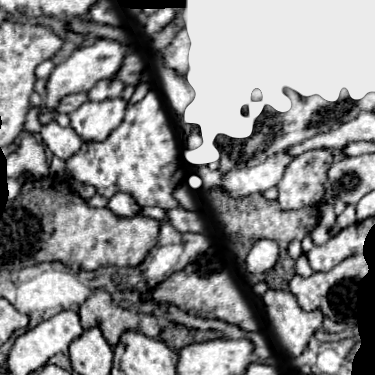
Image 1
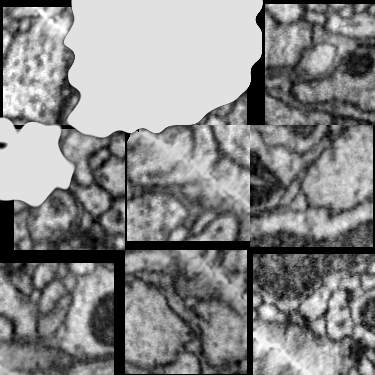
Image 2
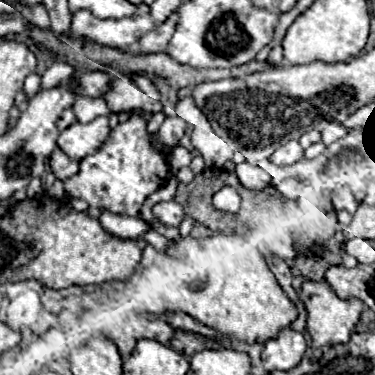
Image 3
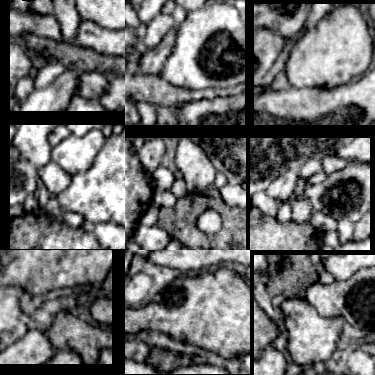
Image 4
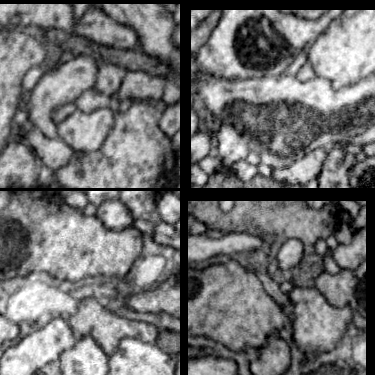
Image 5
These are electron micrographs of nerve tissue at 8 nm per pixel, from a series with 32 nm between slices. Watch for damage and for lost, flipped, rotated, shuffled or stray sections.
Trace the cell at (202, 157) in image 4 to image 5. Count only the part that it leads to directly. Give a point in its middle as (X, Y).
(231, 148)

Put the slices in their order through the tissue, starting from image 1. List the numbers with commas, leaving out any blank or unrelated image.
1, 5, 2, 4, 3

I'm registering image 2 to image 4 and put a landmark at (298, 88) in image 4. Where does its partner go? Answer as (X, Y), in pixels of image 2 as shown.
(316, 206)

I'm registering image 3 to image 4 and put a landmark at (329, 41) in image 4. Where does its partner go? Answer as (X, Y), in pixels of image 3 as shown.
(325, 20)

